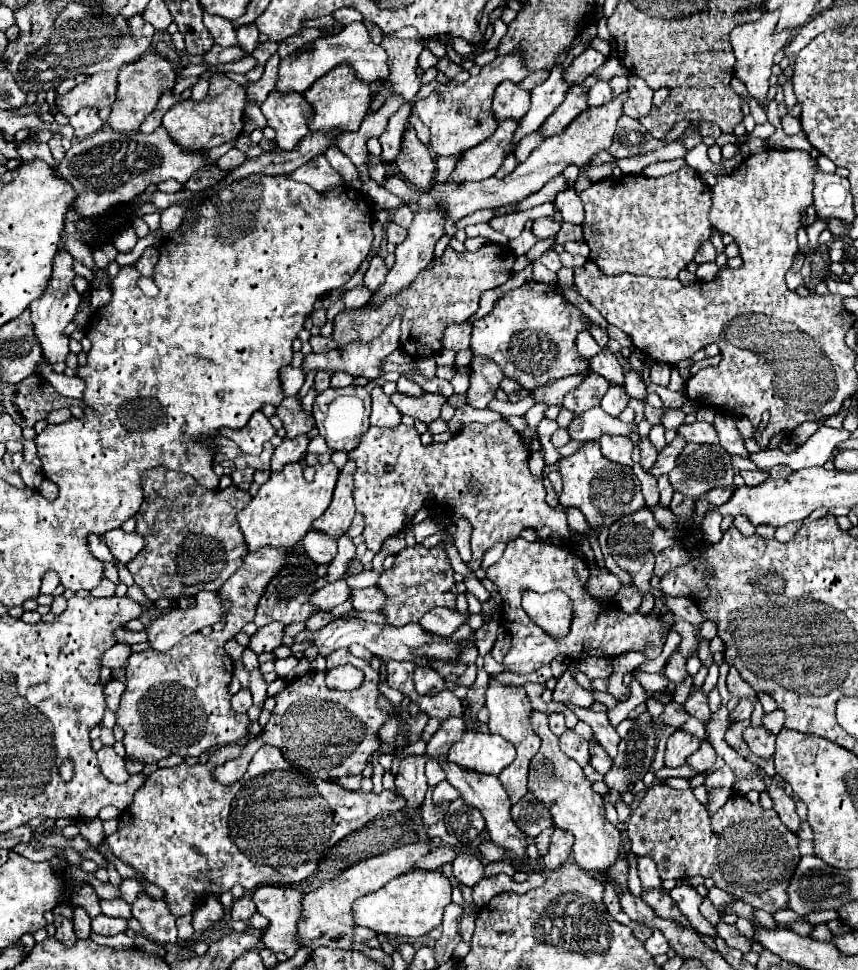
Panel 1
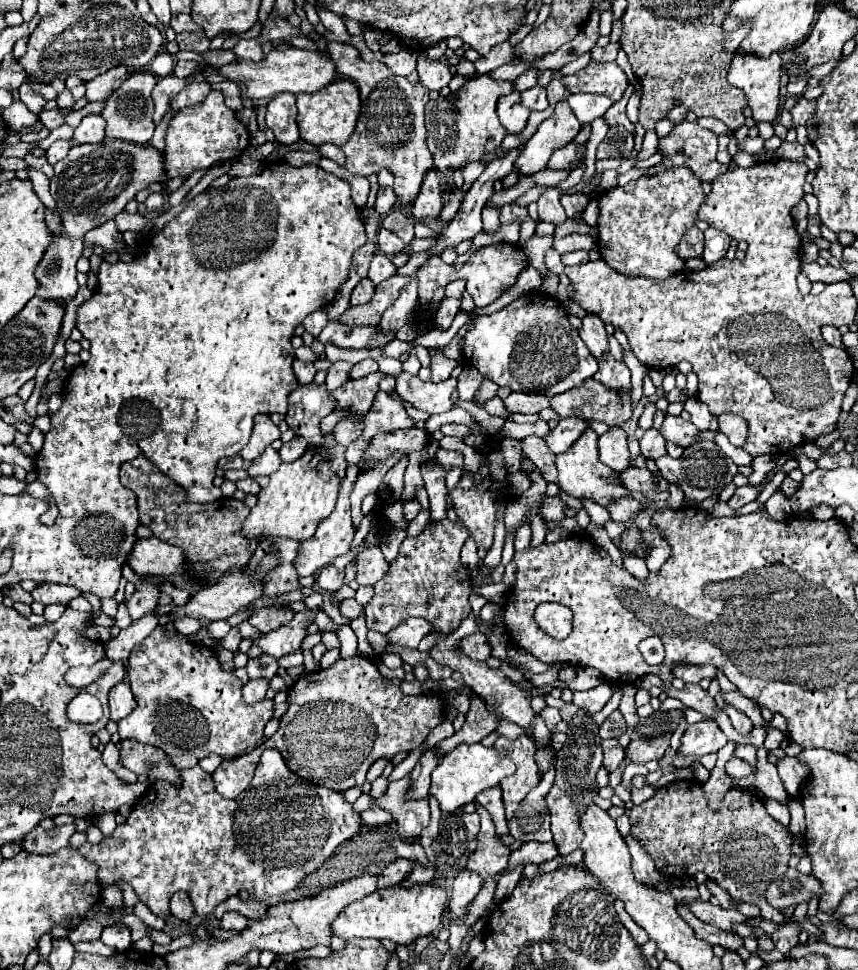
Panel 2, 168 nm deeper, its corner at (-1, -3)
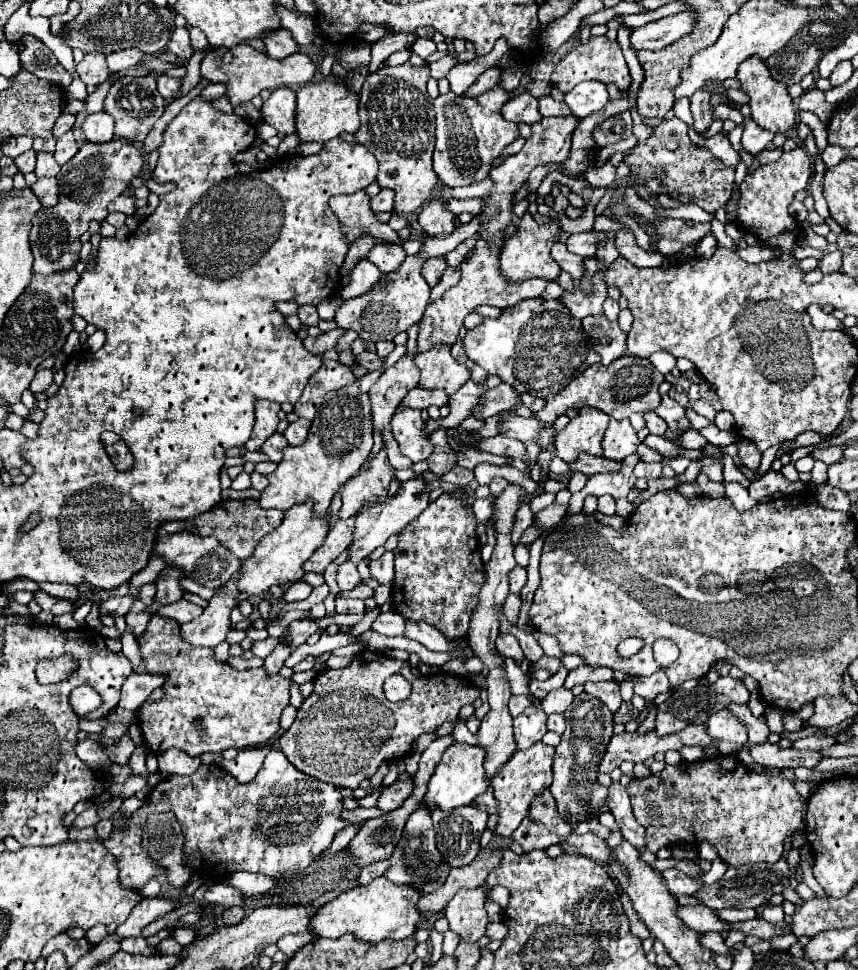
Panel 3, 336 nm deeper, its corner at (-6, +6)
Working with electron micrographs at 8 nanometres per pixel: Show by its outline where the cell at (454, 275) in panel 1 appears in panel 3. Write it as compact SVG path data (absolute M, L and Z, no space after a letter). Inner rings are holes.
M525 213L523 219L521 219L519 231L503 241L503 247L501 247L501 253L499 253L501 275L511 283L523 281L523 279L533 279L533 277L543 277L543 279L553 281L561 271L557 267L555 259L551 257L551 247L557 241L559 241L559 227L557 225L535 223L533 217L529 213Z

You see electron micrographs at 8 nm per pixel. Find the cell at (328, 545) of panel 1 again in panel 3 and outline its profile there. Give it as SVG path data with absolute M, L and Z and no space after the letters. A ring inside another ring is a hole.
M345 561L343 565L337 567L337 585L341 591L345 589L353 589L355 585L361 583L361 577L357 573L357 565L351 561Z

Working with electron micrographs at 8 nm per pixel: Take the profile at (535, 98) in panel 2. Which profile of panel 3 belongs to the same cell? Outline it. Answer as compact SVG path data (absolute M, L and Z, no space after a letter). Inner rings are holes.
M551 95L537 97L537 101L539 101L539 111L545 117L561 117L561 115L569 115L571 113L571 109L565 103L555 101Z

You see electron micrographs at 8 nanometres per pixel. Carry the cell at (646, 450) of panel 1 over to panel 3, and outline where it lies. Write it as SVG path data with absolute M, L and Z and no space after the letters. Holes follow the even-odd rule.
M653 411L645 413L645 425L649 429L649 433L653 435L659 435L659 437L665 437L665 431L667 431L667 423L663 423L663 419L659 419Z

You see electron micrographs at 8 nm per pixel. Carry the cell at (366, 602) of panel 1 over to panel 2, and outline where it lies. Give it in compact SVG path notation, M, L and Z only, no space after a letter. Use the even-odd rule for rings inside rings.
M354 598L344 600L344 602L340 604L340 614L342 614L344 618L348 618L348 620L358 618L358 616L360 616L360 612L362 612L362 606L360 606Z

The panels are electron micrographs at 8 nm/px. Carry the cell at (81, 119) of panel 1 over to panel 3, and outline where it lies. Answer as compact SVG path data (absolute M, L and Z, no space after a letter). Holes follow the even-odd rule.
M105 111L93 113L83 121L83 133L91 143L107 143L113 135L113 119Z

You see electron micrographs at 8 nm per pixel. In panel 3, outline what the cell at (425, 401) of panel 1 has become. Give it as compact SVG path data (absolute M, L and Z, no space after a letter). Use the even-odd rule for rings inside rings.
M437 345L415 357L415 365L421 371L419 387L423 389L443 389L447 395L459 391L471 377L467 367L461 367L449 353L447 347Z

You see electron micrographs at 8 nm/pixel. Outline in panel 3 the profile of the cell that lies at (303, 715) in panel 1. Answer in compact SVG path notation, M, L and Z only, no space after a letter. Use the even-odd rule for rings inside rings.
M377 651L361 653L357 653L343 669L323 669L317 673L313 679L313 693L297 709L293 725L279 737L279 741L265 747L243 749L235 759L221 761L221 767L239 783L249 783L263 765L265 755L279 745L299 771L335 787L357 789L359 783L369 779L383 761L401 759L411 751L411 743L421 733L433 733L441 723L455 721L459 709L471 705L479 697L479 689L469 679L447 673L415 679L411 667L401 659L385 657ZM397 673L413 683L413 691L401 703L389 703L383 693L383 683Z

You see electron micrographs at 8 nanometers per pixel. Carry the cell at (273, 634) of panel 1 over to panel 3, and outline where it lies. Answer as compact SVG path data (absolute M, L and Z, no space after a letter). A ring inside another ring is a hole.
M307 617L307 619L297 619L293 621L289 627L287 627L287 635L291 635L291 639L287 639L287 647L295 649L297 645L305 643L309 635L313 635L317 631L317 621L313 617Z

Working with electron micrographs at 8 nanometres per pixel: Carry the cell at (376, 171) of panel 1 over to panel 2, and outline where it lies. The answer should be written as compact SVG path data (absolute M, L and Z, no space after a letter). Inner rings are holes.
M380 188L380 190L378 190L378 198L376 198L376 206L374 206L376 212L380 214L380 218L388 216L394 204L396 204L394 192L390 192L390 188Z

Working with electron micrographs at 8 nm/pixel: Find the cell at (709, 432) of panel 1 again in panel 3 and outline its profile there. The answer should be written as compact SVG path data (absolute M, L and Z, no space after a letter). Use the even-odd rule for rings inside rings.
M665 395L661 399L661 405L655 409L655 413L667 421L671 431L683 431L689 427L689 419L685 413L685 407L681 407L675 399L671 399L669 395Z

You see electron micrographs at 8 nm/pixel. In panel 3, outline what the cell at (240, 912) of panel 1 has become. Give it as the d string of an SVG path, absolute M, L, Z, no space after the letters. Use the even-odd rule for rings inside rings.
M231 907L231 909L225 909L221 917L223 917L223 923L225 923L225 925L233 925L233 923L243 921L245 909L243 909L243 907Z

